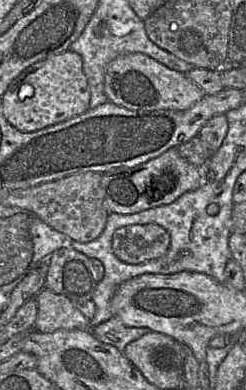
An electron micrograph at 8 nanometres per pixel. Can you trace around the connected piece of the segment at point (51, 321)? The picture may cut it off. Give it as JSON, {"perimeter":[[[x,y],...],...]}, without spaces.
{"perimeter":[[[43,288],[37,295],[38,313],[33,328],[42,333],[59,329],[90,329],[90,320],[67,297]]]}

